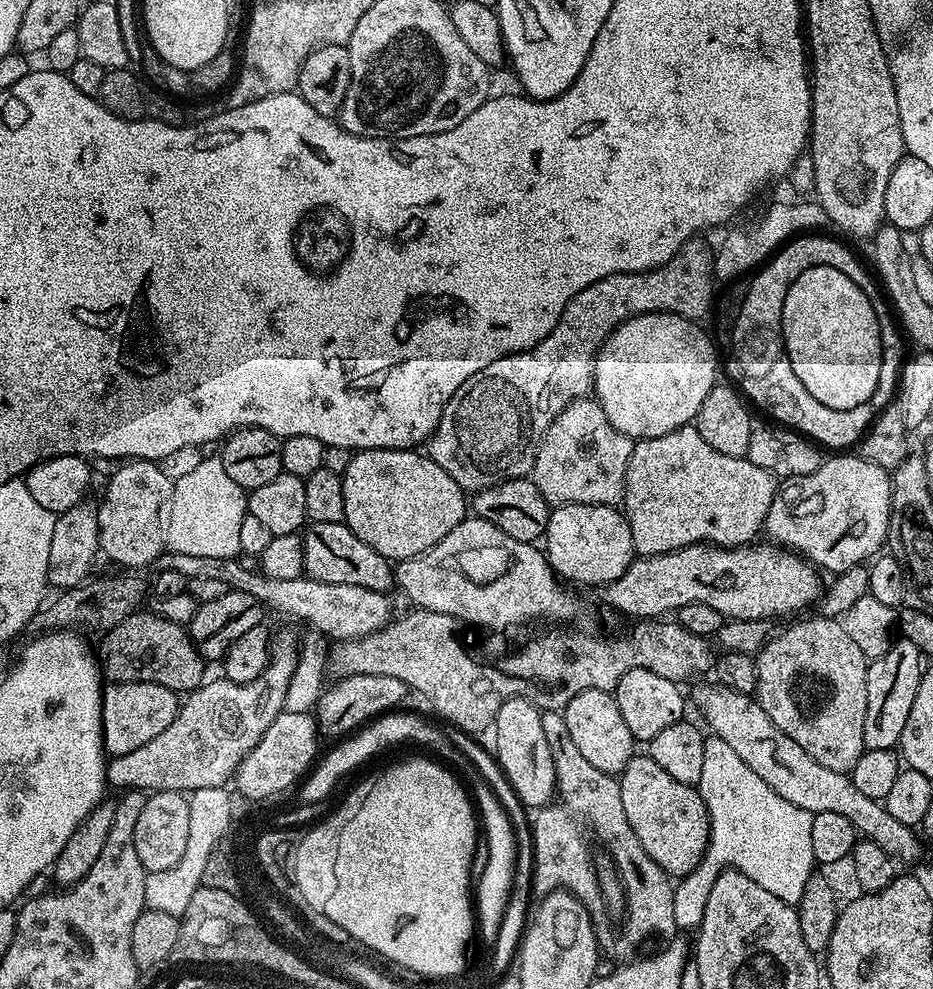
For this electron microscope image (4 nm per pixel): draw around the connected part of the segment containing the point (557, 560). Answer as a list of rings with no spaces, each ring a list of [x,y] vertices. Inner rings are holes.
[[[561,504],[548,513],[548,525],[542,537],[542,548],[553,572],[561,581],[573,580],[576,584],[597,584],[603,586],[622,578],[634,559],[632,535],[628,517],[619,507],[607,504]]]

